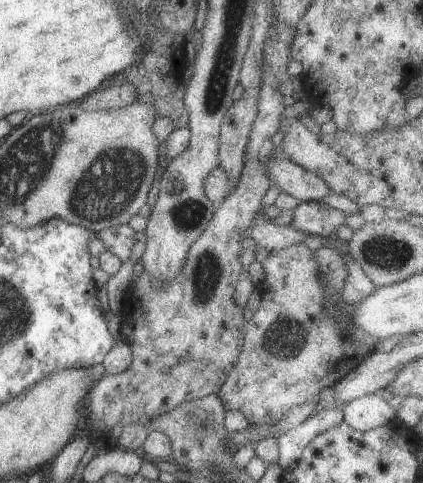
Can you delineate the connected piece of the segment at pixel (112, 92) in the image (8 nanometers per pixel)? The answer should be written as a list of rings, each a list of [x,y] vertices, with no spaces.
[[[121,83],[95,90],[82,100],[80,107],[86,111],[115,110],[136,101],[136,88],[131,83]]]

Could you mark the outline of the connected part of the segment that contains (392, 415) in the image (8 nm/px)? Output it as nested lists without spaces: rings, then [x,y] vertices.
[[[378,393],[347,401],[342,413],[345,424],[359,432],[380,427],[391,421],[396,422],[396,412]]]

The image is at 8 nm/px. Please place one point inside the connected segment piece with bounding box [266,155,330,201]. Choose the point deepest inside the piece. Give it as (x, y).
(291, 178)

